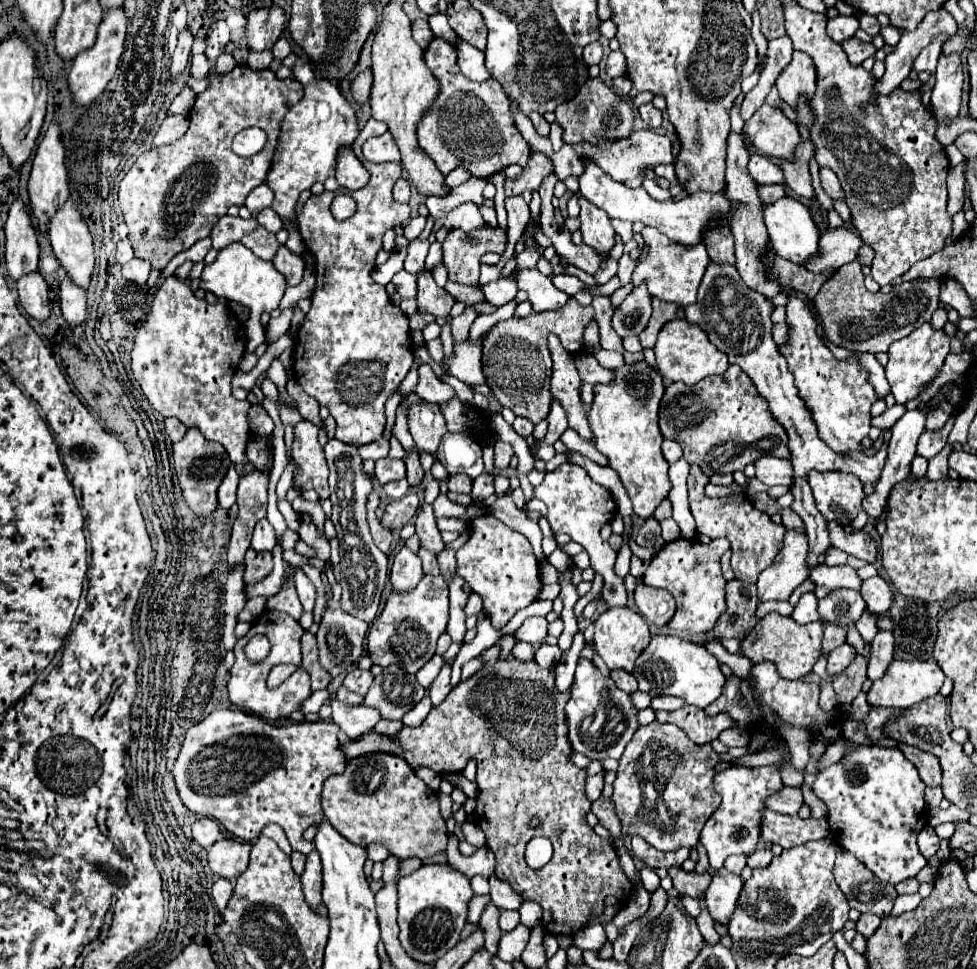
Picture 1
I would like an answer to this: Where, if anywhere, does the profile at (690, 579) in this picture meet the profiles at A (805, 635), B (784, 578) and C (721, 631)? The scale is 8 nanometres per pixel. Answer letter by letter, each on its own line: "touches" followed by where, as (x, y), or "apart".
A: apart
B: apart
C: touches (725, 606)

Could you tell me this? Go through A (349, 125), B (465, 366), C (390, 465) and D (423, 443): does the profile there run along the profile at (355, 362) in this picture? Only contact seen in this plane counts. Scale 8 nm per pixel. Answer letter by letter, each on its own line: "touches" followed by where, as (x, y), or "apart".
A: touches (357, 136)
B: apart
C: apart
D: apart

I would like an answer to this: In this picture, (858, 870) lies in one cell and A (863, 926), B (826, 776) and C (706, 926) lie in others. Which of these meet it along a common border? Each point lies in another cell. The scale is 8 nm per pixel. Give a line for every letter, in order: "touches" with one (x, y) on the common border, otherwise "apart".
A: touches (873, 913)
B: touches (867, 867)
C: apart

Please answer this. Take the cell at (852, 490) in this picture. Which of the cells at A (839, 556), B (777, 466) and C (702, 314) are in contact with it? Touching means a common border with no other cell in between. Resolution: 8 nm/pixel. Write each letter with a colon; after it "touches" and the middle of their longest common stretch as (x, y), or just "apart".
A: apart
B: apart
C: touches (825, 471)

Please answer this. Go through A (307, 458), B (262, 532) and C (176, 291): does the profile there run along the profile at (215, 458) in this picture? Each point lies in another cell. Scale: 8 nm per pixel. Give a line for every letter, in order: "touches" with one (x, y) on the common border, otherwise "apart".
A: apart
B: apart
C: touches (212, 440)

